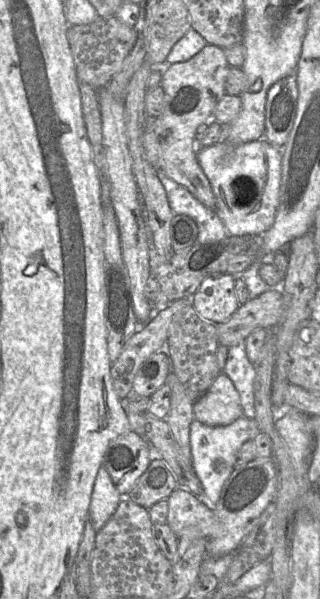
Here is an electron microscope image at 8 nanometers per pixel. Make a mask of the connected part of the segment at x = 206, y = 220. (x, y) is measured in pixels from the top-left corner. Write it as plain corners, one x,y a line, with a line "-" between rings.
265,138
240,145
223,140
207,147
198,145
197,160
210,181
216,199
215,209
203,205
186,187
162,177
174,215
184,214
196,222
199,230
197,243
216,243
228,236
263,235
272,227
280,198
281,149

